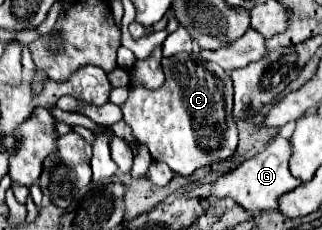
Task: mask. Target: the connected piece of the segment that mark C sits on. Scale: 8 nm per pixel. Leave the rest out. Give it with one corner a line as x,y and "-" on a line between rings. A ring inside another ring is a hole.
187,53
163,59
163,69
163,87
129,87
129,99
121,109
133,139
145,145
155,161
167,163
179,175
191,175
195,169
231,157
237,149
237,125
231,115
231,77
217,63
207,63
-
199,139
207,139
207,149
201,147

